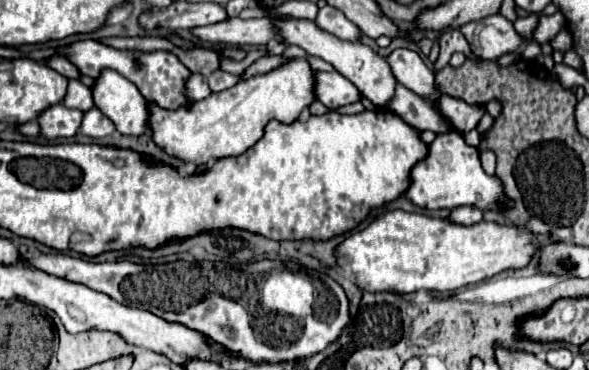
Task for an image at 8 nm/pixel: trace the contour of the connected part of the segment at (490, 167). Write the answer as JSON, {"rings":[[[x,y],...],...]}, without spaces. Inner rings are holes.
{"rings":[[[483,151],[480,153],[480,160],[483,169],[487,174],[494,175],[496,170],[496,156],[492,151]]]}

